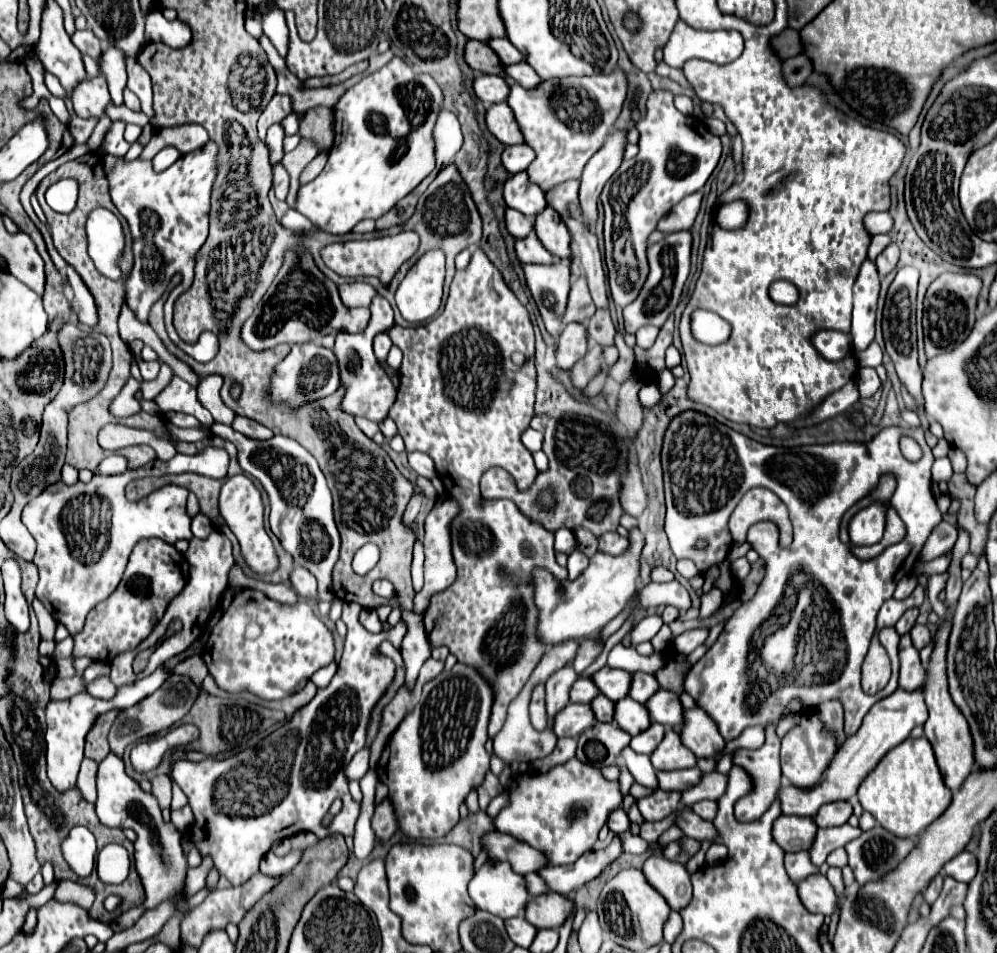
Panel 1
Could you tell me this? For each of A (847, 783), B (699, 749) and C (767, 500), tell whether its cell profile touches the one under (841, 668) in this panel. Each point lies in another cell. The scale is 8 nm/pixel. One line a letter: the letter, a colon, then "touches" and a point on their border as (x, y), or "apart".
A: touches (868, 711)
B: touches (714, 722)
C: touches (763, 521)

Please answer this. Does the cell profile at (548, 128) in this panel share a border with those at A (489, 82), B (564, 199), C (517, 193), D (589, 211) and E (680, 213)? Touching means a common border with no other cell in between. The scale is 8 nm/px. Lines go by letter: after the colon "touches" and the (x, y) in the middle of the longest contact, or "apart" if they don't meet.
A: touches (509, 92)
B: touches (562, 182)
C: touches (534, 183)
D: touches (595, 154)
E: apart

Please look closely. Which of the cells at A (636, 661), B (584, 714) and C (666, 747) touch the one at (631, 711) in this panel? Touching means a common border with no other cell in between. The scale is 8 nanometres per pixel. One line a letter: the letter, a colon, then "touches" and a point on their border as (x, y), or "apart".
A: apart
B: apart
C: apart

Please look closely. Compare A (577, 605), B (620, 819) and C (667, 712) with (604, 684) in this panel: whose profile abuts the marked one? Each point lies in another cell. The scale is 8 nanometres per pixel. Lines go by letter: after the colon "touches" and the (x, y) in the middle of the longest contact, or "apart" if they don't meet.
A: apart
B: apart
C: apart

